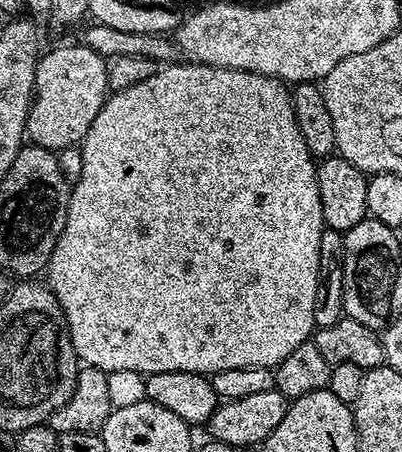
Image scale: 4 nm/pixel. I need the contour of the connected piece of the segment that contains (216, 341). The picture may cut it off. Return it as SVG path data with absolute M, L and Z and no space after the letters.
M170 63L159 68L158 72L150 75L143 82L133 83L127 89L111 92L100 107L96 119L92 119L92 127L88 127L88 135L80 143L84 155L84 167L80 171L80 179L70 190L68 215L64 223L64 231L60 231L56 247L52 251L50 261L45 267L44 277L51 291L56 295L60 307L66 316L66 325L70 328L72 347L76 351L82 365L91 365L103 369L107 375L114 373L200 373L213 375L220 371L228 371L232 367L264 367L273 369L300 343L311 340L315 332L312 307L316 303L316 283L320 267L320 239L322 238L322 208L320 207L320 187L318 186L318 167L316 159L308 151L308 143L304 143L304 135L300 135L298 114L292 107L291 90L279 78L265 77L263 73L250 73L246 69L220 69L217 65L199 65L197 63Z

